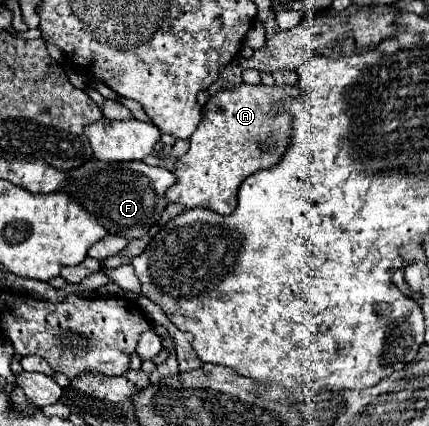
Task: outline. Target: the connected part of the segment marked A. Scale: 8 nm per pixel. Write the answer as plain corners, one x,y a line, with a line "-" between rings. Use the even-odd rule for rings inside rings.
241,83
213,95
205,103
205,115
199,127
189,137
189,151
177,161
177,185
167,191
167,199
181,203
187,209
205,207
219,215
231,215
237,207
237,191
243,179
255,171
271,167
271,163
277,163
287,151
292,119
286,112
275,111
275,103
281,101
286,92
302,93
288,85
267,87
261,83

